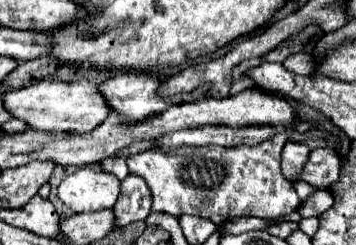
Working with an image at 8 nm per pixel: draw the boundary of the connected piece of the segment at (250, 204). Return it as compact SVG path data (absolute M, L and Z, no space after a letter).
M281 132L259 146L233 146L221 148L209 146L181 146L165 152L165 148L149 150L143 154L129 156L129 174L141 176L151 194L151 212L165 212L171 216L195 214L221 224L227 218L237 216L257 216L257 218L277 218L291 214L299 208L299 198L295 194L293 182L281 174L281 150L287 142L289 132Z

